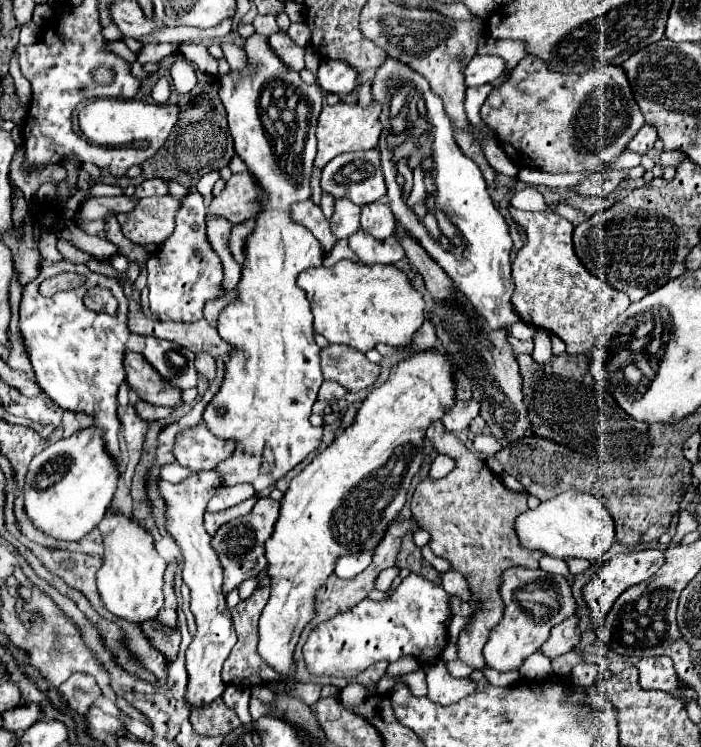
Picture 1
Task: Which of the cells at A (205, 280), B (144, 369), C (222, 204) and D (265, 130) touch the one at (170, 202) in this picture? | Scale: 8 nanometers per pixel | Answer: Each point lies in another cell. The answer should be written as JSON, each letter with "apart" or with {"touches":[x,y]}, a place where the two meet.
{"A":{"touches":[174,222]},"B":"apart","C":"apart","D":"apart"}

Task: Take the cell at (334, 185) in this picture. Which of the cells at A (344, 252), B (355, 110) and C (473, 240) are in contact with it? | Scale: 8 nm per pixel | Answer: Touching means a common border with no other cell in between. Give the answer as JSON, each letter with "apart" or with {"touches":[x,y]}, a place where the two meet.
{"A":"apart","B":{"touches":[348,151]},"C":{"touches":[382,171]}}

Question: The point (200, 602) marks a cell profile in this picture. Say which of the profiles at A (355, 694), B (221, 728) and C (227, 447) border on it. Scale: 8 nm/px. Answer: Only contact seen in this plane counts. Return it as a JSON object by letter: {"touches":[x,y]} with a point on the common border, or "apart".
{"A":"apart","B":{"touches":[207,704]},"C":{"touches":[206,469]}}

